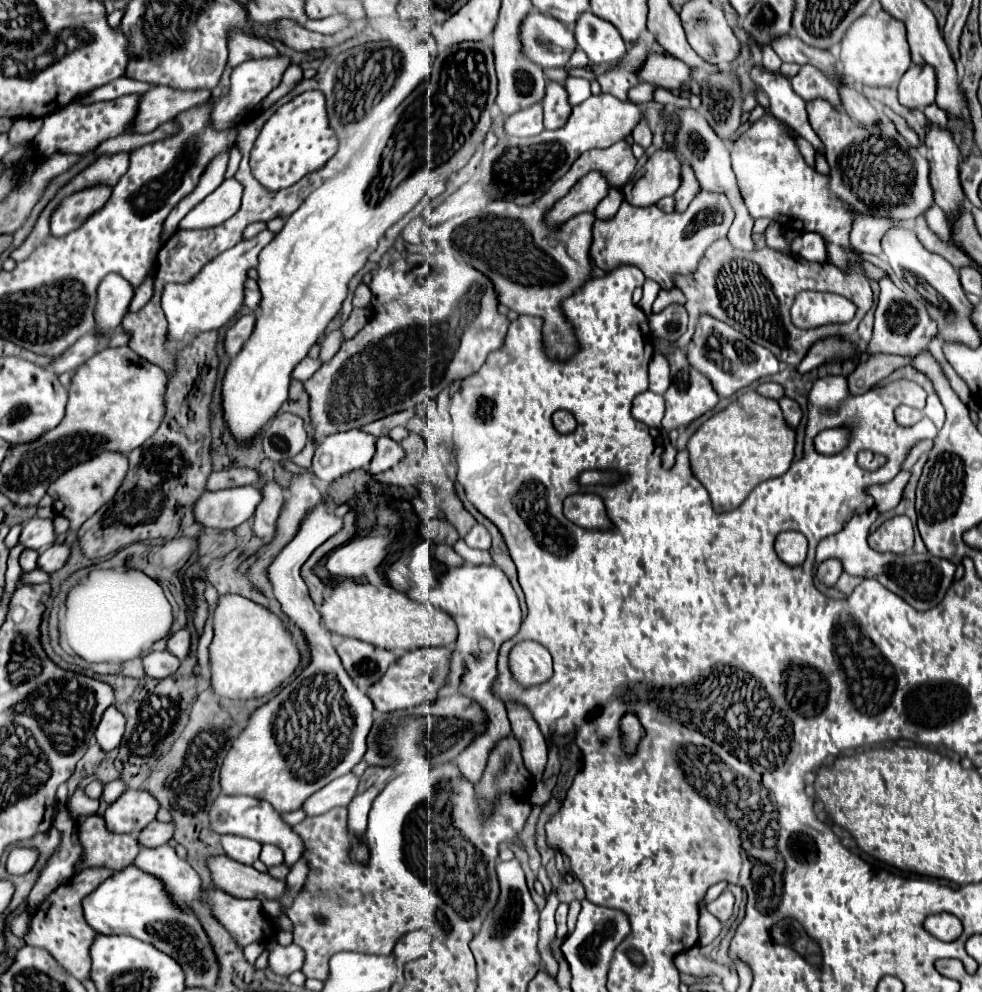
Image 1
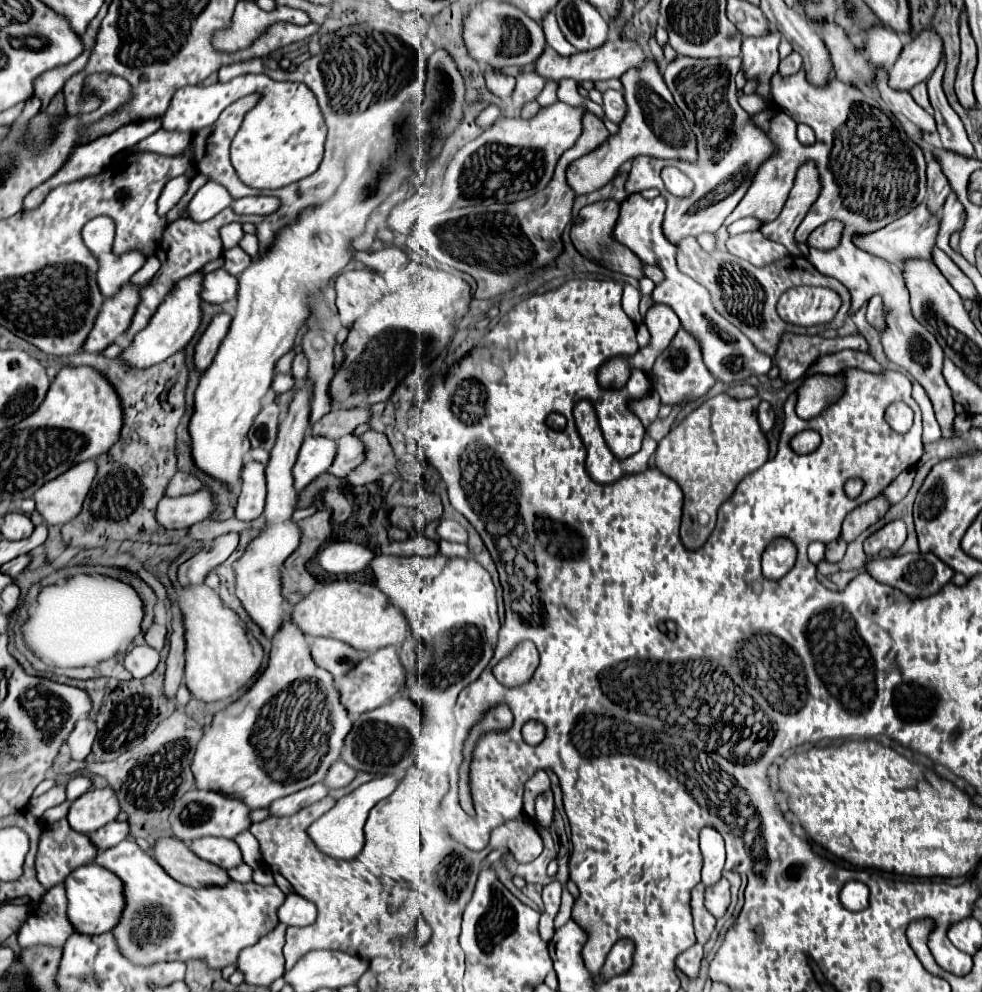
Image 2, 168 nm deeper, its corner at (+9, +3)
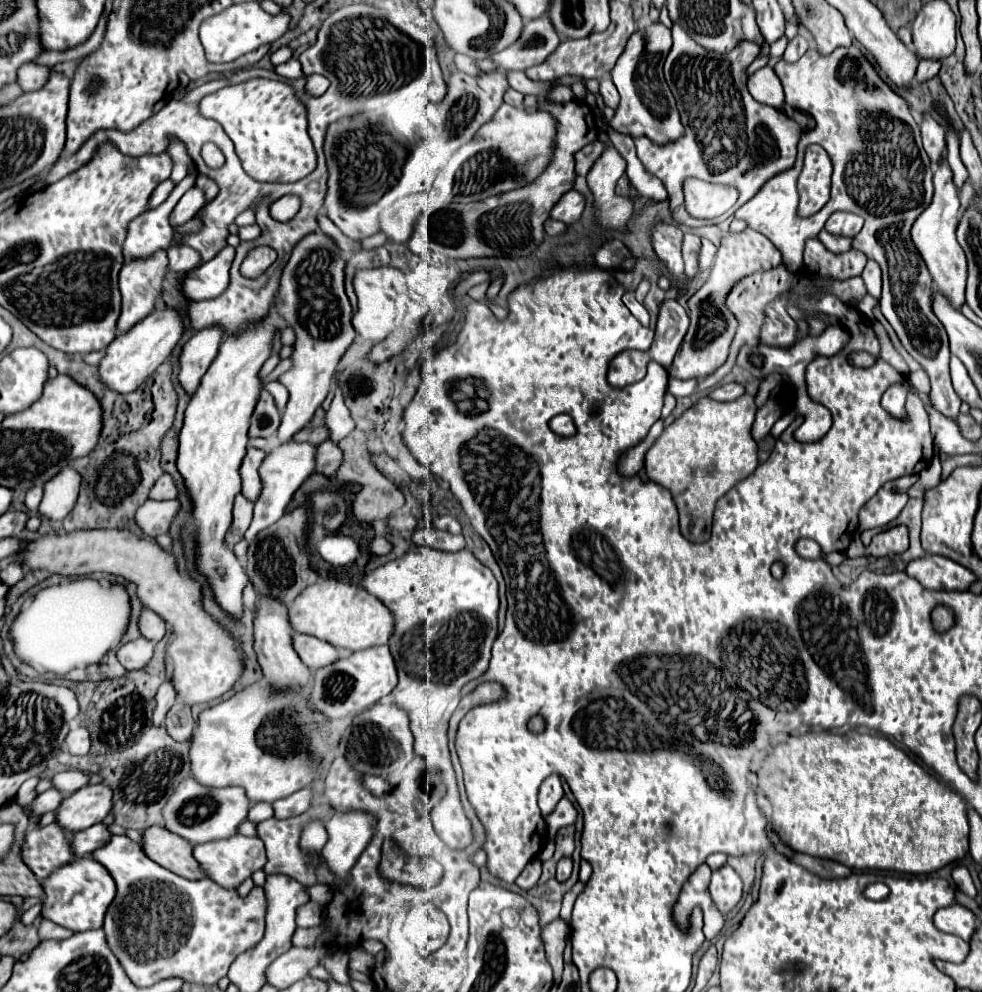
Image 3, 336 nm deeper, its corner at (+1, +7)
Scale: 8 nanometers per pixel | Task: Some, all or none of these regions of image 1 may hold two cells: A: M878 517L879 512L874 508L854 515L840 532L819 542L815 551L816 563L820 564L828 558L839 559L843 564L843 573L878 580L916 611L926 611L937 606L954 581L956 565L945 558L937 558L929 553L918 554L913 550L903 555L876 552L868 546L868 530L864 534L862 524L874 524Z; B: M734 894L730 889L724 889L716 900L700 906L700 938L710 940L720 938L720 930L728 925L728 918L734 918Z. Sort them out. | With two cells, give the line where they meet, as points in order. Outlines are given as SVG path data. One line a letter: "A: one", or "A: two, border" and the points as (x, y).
A: one
B: two, border (705, 905), (714, 916), (724, 926)

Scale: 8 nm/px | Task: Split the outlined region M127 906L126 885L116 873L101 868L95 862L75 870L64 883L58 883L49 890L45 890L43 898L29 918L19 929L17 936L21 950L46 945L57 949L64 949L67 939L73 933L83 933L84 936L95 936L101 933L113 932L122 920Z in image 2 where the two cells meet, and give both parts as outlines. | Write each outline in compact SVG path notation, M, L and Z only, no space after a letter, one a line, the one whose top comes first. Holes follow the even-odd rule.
M95 862L75 870L64 881L68 899L67 917L77 933L95 936L113 932L127 906L126 885L116 873Z
M58 883L49 890L45 890L43 898L29 918L19 929L17 936L21 950L46 945L57 949L64 949L67 939L76 933L71 921L67 917L68 899L66 885Z

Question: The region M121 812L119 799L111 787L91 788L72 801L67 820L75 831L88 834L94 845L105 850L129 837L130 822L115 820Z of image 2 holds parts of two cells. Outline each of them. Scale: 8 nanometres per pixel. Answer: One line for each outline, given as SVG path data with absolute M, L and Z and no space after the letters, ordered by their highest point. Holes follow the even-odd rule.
M111 787L91 788L72 801L67 820L78 833L93 834L104 825L116 821L121 812L119 799Z
M112 821L111 824L104 825L93 834L88 834L94 845L99 846L100 850L109 849L118 845L121 841L127 840L131 831L131 825L126 821Z

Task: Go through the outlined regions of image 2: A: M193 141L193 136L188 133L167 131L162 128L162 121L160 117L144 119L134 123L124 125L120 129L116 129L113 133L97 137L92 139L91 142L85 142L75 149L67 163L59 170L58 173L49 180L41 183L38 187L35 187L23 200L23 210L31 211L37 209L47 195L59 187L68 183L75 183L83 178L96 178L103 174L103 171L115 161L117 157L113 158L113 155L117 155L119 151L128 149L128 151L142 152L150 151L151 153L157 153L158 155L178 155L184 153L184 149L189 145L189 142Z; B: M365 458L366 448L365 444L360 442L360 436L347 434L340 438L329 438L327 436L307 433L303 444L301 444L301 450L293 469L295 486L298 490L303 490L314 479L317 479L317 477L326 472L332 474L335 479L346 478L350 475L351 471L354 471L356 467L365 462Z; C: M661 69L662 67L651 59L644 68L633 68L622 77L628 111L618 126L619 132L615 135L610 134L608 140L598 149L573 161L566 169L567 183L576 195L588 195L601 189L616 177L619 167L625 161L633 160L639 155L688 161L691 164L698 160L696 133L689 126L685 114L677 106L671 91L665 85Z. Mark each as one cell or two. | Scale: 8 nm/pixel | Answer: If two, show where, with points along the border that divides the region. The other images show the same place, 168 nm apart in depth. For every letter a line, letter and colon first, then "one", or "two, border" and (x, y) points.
A: two, border (162, 128), (139, 140), (131, 150)
B: two, border (338, 438), (336, 454), (328, 468), (329, 471)
C: one

